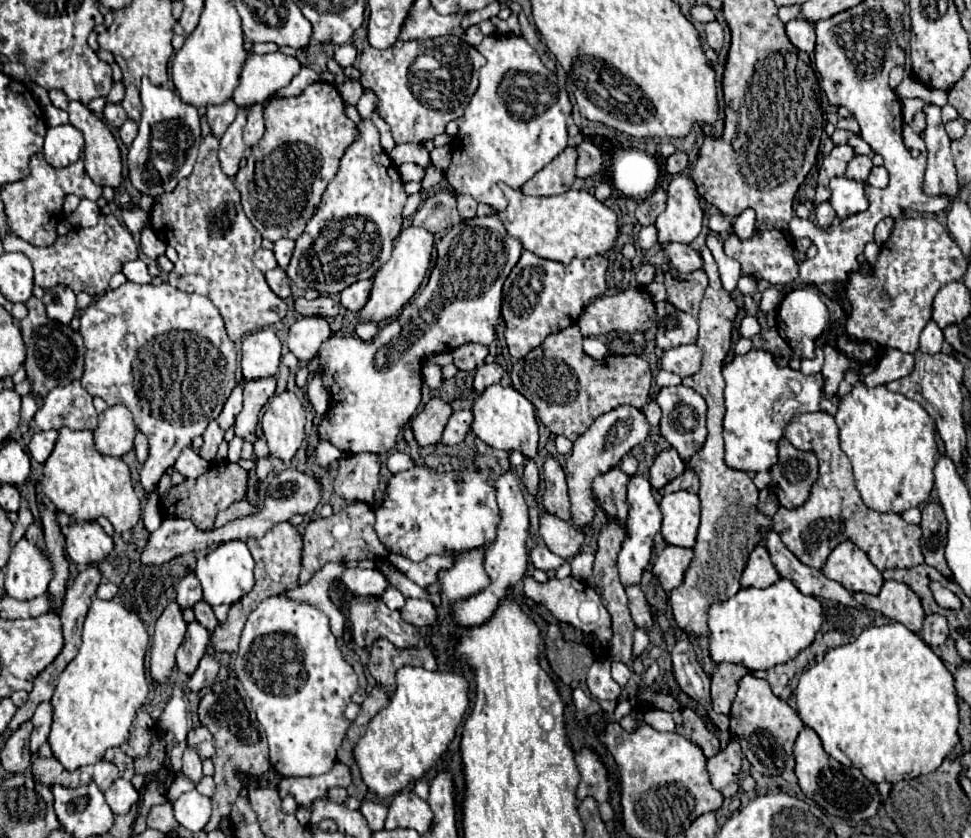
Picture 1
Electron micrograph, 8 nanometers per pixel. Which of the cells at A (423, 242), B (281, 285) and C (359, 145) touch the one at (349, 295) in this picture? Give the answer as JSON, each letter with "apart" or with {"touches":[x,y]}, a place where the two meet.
{"A":{"touches":[368,296]},"B":"apart","C":{"touches":[353,283]}}

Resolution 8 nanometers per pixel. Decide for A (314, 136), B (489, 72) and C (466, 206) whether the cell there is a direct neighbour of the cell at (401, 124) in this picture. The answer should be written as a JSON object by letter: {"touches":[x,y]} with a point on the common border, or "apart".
{"A":"apart","B":{"touches":[477,82]},"C":"apart"}

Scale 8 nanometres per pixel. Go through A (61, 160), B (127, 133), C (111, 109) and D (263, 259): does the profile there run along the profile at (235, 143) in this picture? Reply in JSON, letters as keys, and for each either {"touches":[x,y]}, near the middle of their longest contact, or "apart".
{"A":"apart","B":"apart","C":"apart","D":"apart"}

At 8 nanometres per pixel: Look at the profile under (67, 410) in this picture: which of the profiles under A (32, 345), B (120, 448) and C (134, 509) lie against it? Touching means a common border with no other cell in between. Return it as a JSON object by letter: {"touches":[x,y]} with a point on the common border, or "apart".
{"A":{"touches":[55,387]},"B":{"touches":[97,422]},"C":{"touches":[75,429]}}

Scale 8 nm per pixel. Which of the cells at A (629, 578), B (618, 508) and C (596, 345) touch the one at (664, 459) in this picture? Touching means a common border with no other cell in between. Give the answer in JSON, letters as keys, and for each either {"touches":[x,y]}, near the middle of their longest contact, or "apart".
{"A":{"touches":[650,484]},"B":"apart","C":"apart"}

